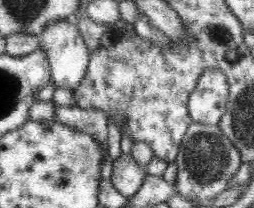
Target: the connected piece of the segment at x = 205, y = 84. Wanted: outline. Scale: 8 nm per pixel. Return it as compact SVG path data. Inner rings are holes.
M204 70L195 90L189 94L187 110L191 120L217 126L225 114L229 91L227 77L220 70Z

